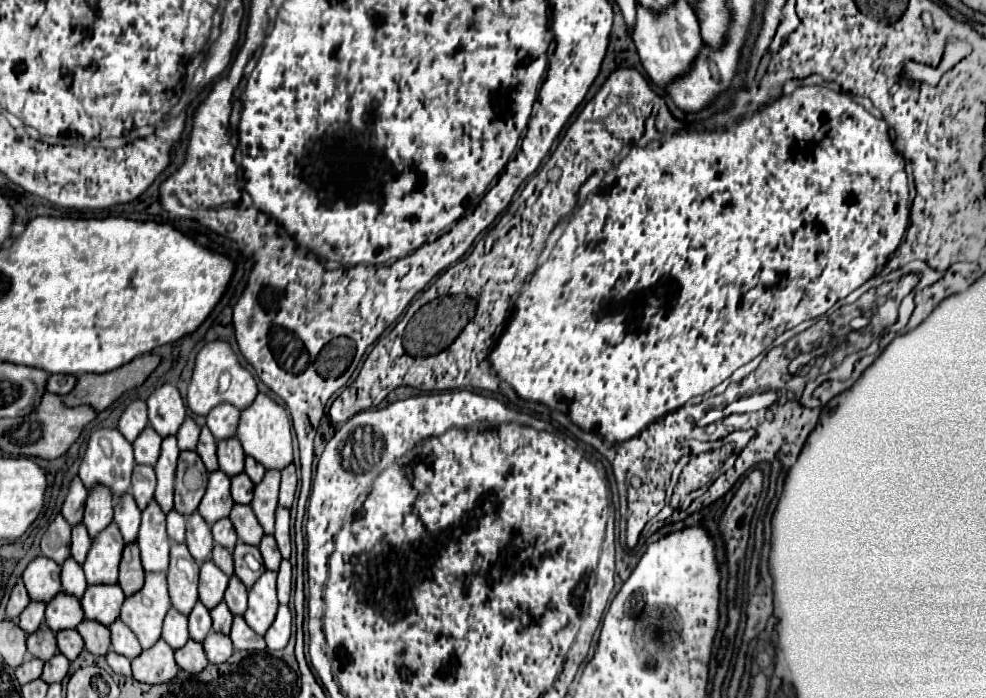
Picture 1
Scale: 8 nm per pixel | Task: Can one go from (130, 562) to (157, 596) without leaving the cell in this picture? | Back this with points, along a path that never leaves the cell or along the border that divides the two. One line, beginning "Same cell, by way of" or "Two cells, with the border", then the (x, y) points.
Two cells, with the border (126, 596), (132, 596), (133, 593), (136, 593), (137, 591), (139, 591), (139, 589), (143, 588), (144, 576), (146, 572)

